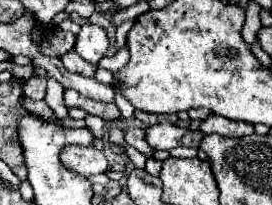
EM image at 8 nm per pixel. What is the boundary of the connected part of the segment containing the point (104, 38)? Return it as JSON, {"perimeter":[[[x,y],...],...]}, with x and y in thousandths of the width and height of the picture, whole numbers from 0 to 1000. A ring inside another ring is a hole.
{"perimeter":[[[301,122],[301,151],[279,180],[272,249],[309,278],[331,307],[360,307],[382,268],[390,239],[404,229],[404,190],[382,132],[368,122]]]}

